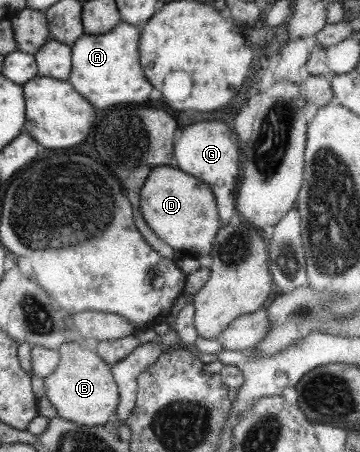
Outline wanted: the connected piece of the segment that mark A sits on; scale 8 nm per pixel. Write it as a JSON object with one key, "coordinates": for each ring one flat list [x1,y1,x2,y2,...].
{"coordinates":[[120,23,102,35,84,34,78,37,71,50,71,69,68,82,78,94,86,94,94,108,102,110,120,102,146,102,152,86,142,76,138,66,138,30,129,23]]}

